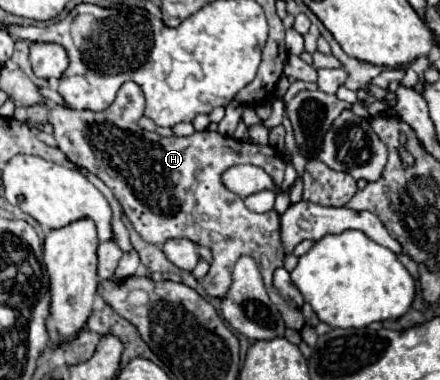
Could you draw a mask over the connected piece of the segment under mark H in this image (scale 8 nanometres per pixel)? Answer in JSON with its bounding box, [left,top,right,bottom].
[49,83,305,331]

